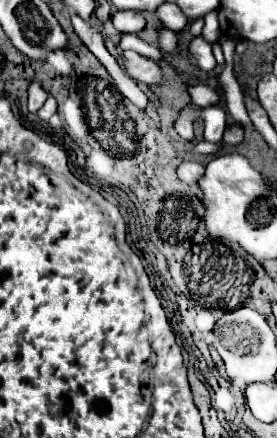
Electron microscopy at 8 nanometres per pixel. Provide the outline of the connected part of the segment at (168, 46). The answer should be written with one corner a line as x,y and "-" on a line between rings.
164,28
160,32
160,50
166,54
174,54
174,48
176,48
176,36
172,30

